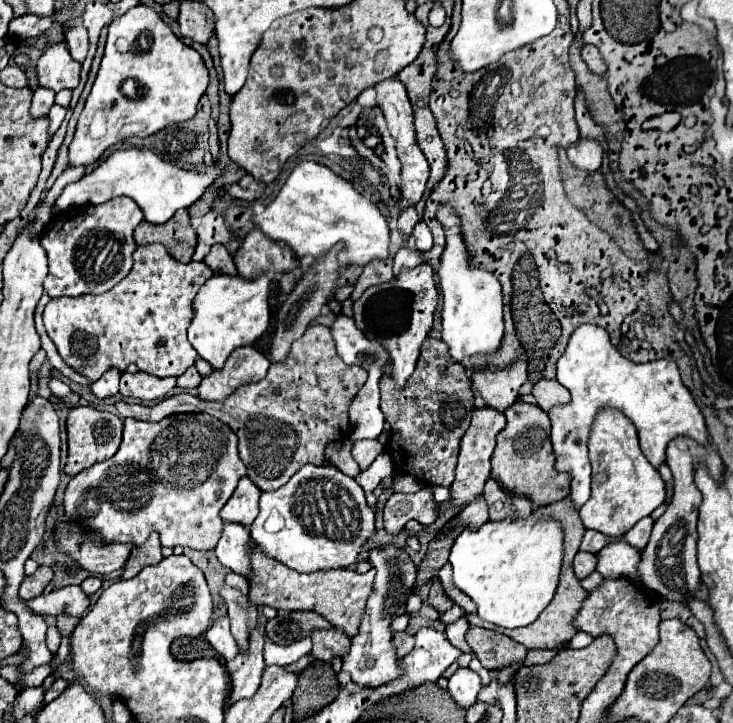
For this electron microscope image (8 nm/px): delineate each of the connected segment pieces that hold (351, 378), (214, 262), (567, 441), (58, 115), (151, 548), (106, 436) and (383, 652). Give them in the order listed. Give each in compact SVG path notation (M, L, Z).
M311 325L303 337L291 345L287 361L273 363L263 381L239 387L223 403L179 393L155 403L153 407L117 401L115 409L121 417L141 421L161 421L175 413L215 415L239 437L239 455L247 467L247 477L261 491L275 491L303 465L321 465L325 461L325 447L347 437L351 425L349 407L365 381L365 369L341 361L329 327Z
M213 245L209 255L203 261L217 275L219 273L221 275L237 275L237 269L235 269L235 263L233 263L233 255L223 245Z
M581 325L573 331L565 353L557 361L557 381L569 389L571 401L549 409L551 443L555 453L555 469L571 475L569 497L573 509L589 499L589 459L587 439L591 425L601 409L619 409L639 433L639 445L647 461L659 469L667 461L665 447L671 439L685 435L703 445L709 441L705 419L695 405L689 389L681 383L675 361L659 359L653 363L631 363L611 345L609 335L599 325Z
M57 103L51 107L51 111L49 111L49 119L51 119L49 135L55 135L55 131L57 131L57 129L59 129L59 125L63 123L65 115L67 115L67 109L65 109L65 107L61 107L61 105L57 105Z
M151 533L151 537L139 545L139 547L133 547L131 555L129 555L129 561L125 565L125 571L123 571L123 579L131 579L135 577L143 567L147 565L157 565L161 563L161 543L159 543L159 535L157 533Z
M71 407L67 415L67 437L69 437L69 457L65 463L67 475L77 475L79 471L101 463L117 453L121 445L121 433L123 433L123 421L109 411L99 411L95 407Z
M391 543L379 545L379 549L373 547L369 551L369 563L377 569L377 577L373 583L377 597L369 597L367 601L367 613L363 615L359 633L351 639L349 655L343 657L343 671L347 671L351 675L351 681L355 681L357 685L379 687L401 675L401 669L397 665L399 659L395 655L395 647L391 645L393 633L389 631L389 623L393 617L405 613L405 603L415 583L415 565L403 549Z

